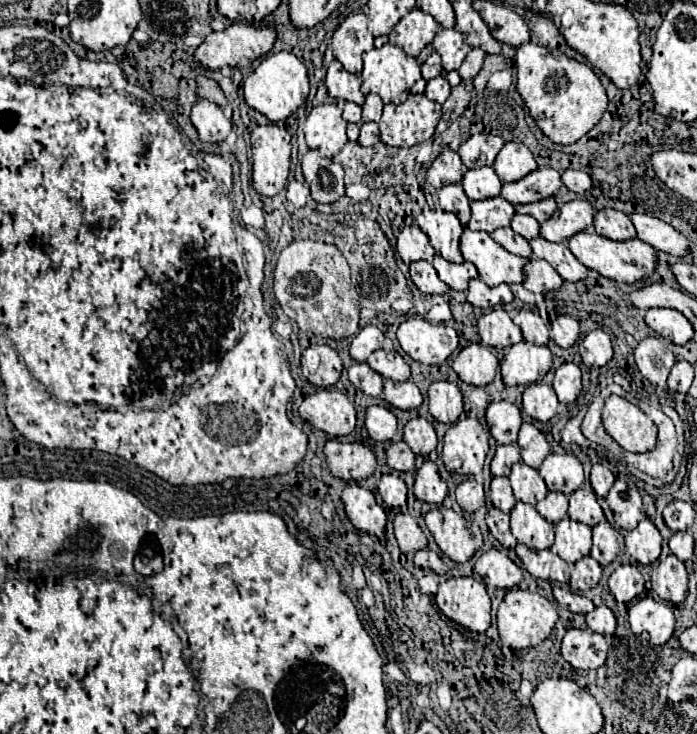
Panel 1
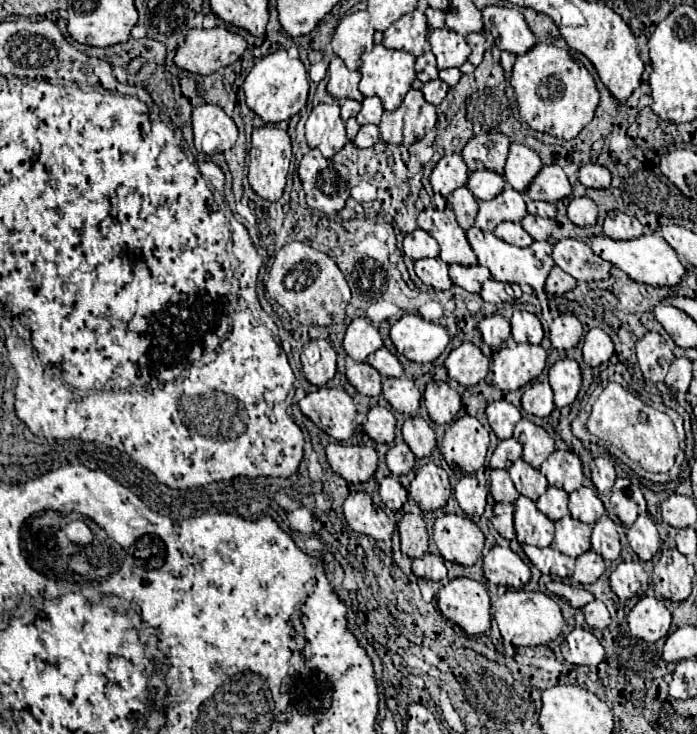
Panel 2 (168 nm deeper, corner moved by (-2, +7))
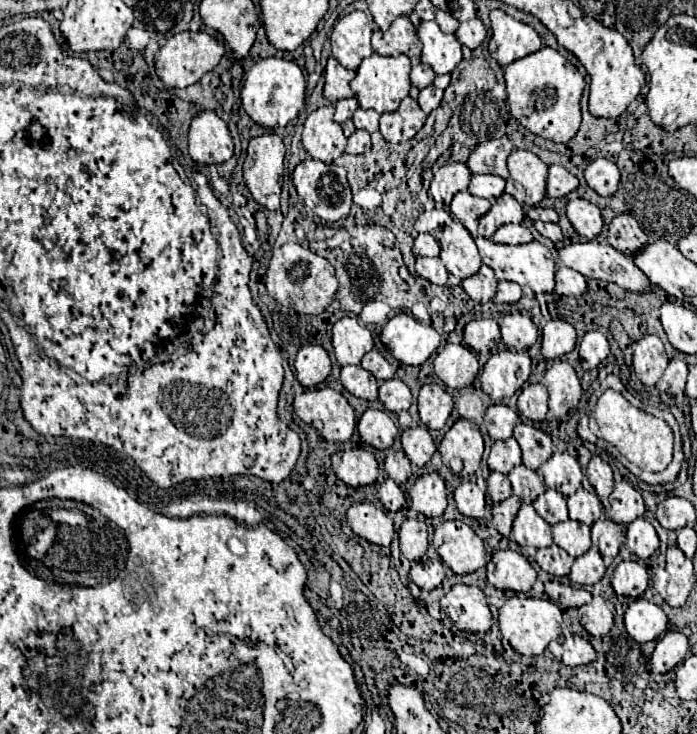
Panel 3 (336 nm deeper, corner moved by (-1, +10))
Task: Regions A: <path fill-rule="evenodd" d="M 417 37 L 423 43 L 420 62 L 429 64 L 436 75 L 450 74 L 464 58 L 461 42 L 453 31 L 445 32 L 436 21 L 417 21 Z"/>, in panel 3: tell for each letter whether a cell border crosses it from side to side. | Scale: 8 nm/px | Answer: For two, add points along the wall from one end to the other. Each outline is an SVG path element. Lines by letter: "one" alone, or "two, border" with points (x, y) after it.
A: one

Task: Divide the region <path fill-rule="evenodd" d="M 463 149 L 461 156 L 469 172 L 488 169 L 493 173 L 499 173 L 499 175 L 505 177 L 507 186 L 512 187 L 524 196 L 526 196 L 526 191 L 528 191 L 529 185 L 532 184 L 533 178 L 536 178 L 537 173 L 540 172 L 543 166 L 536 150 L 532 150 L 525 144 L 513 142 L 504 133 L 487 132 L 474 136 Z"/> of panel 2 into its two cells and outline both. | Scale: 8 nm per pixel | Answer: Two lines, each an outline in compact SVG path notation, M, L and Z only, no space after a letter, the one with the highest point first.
M487 132L472 137L463 147L461 156L469 172L488 169L503 175L511 142L504 133Z
M511 142L505 164L505 183L520 194L526 196L533 178L542 169L542 161L536 150L525 144Z

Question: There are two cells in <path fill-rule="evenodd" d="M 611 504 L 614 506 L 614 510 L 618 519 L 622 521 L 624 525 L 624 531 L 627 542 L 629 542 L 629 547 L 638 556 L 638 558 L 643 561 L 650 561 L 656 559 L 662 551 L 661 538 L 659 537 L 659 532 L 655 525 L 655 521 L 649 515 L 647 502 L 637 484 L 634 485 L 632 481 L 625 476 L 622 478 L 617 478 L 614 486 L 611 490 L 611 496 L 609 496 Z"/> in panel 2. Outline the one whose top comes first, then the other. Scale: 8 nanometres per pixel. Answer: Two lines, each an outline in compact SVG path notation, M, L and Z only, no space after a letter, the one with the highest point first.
M625 476L617 478L609 496L618 519L622 521L624 529L633 525L641 514L647 514L648 506L645 497L637 484Z
M649 513L638 516L636 522L624 529L623 533L627 537L629 547L641 562L656 559L663 549L655 521Z

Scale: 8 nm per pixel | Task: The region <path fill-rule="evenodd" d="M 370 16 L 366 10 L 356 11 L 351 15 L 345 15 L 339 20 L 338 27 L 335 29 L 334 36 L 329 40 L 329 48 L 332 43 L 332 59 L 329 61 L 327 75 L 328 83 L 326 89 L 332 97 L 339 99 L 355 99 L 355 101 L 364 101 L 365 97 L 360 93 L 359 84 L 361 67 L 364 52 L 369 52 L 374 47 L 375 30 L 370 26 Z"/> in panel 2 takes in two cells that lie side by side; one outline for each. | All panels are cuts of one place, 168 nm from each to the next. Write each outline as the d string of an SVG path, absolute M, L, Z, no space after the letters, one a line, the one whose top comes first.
M366 10L356 11L351 15L345 15L339 20L338 27L335 29L334 36L329 40L329 48L332 43L332 55L340 57L344 65L350 70L359 70L362 64L361 56L364 52L369 52L374 47L375 30L370 26L370 16Z
M332 55L329 61L327 75L328 83L326 89L332 97L339 99L355 99L364 101L365 97L360 93L359 84L361 73L359 70L350 70L340 57Z

